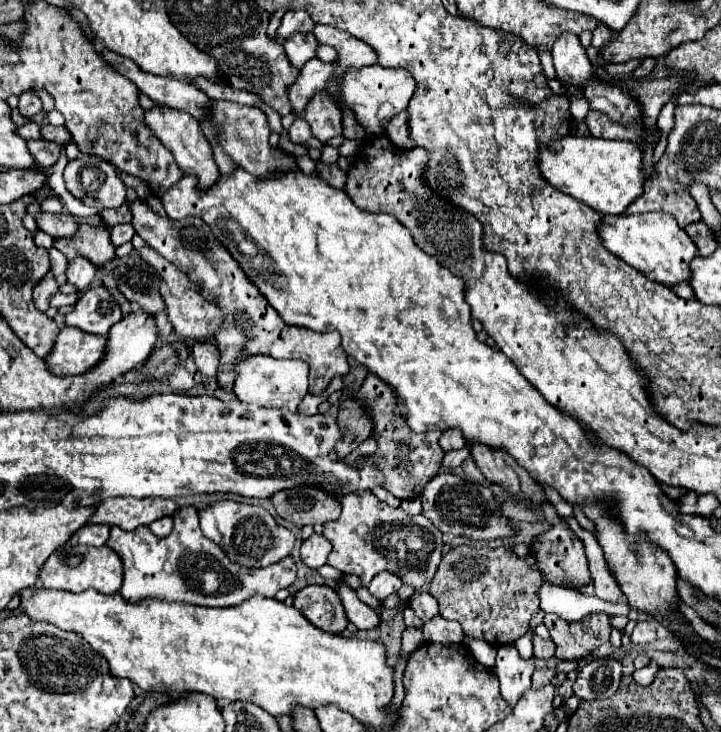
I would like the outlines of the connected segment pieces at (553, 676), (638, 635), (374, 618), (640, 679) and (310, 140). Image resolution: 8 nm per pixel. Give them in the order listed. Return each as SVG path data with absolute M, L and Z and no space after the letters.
M536 668L532 674L532 688L538 690L538 688L548 686L548 684L558 688L558 686L562 686L564 680L566 680L566 676L562 672L556 672L554 668Z
M644 620L634 626L634 632L630 636L634 644L648 644L656 640L656 622L654 620Z
M340 582L340 586L338 586L338 596L342 598L348 620L354 626L358 626L360 630L372 630L372 628L376 628L380 624L380 616L368 604L360 602L356 592L350 586L346 586L344 582Z
M650 662L646 668L636 670L636 672L632 674L632 678L636 680L636 684L640 684L640 686L648 686L648 684L652 684L656 670L658 670L658 664L656 664L656 662Z
M296 118L294 124L290 126L290 140L294 144L302 144L306 148L322 148L318 138L314 138L314 134L310 130L310 124L304 118Z

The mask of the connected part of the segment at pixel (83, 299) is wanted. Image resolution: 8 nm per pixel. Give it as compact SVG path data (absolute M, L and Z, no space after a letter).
M104 286L86 290L76 302L74 310L64 316L64 324L76 326L88 334L106 336L110 326L122 320L120 306Z

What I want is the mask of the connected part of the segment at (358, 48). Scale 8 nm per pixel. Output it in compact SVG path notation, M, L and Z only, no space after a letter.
M316 24L312 32L320 44L326 44L338 50L336 60L342 66L342 70L376 64L374 50L370 50L370 46L366 46L364 42L358 42L358 38L354 38L352 34L346 34L344 30L336 30L334 26L322 26L322 24Z

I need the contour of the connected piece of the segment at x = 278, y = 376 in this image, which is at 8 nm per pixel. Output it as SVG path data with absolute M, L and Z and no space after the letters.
M258 356L246 358L246 362L238 366L234 394L242 402L254 402L264 408L286 408L290 412L296 412L306 392L308 392L308 366L302 360L274 360Z

